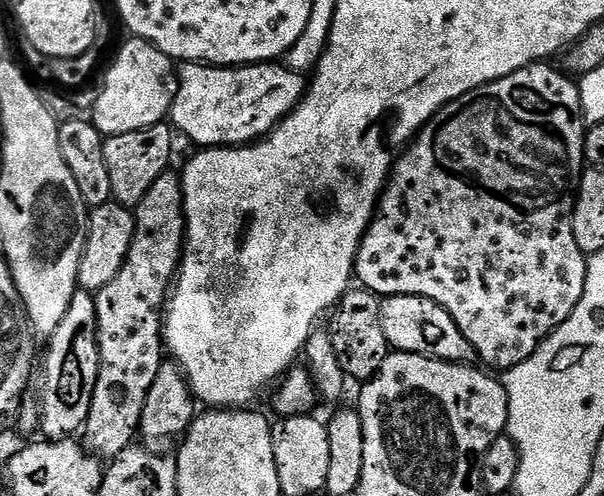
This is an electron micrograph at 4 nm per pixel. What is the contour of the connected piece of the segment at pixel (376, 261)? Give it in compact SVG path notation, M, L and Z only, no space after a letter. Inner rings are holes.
M550 63L530 64L521 70L517 70L513 74L509 74L505 78L501 78L492 84L481 86L477 90L473 90L469 94L465 94L461 98L457 98L453 102L449 102L437 112L432 120L429 121L419 132L418 136L411 141L409 147L396 159L395 167L391 170L391 179L387 181L383 187L383 194L379 197L379 207L375 217L371 219L371 225L367 227L367 233L363 235L363 241L359 247L359 253L355 259L355 276L358 283L366 288L368 292L374 292L380 298L389 296L420 296L421 298L429 298L433 302L437 302L445 310L449 310L449 314L453 318L453 322L457 322L457 326L461 330L461 334L465 334L465 338L469 338L469 346L473 346L476 357L488 369L506 370L517 366L521 362L525 362L525 358L529 358L541 346L541 342L545 337L551 335L551 331L561 326L561 322L565 322L565 318L569 318L569 314L573 314L573 310L577 306L577 302L581 302L581 294L585 290L585 278L587 277L587 261L588 257L581 250L581 246L577 246L577 238L573 238L573 226L571 225L570 214L575 208L575 198L577 195L577 185L580 176L585 171L585 157L583 154L583 138L585 135L585 123L582 112L581 94L579 93L579 85L570 75L558 72L555 68L550 68Z

